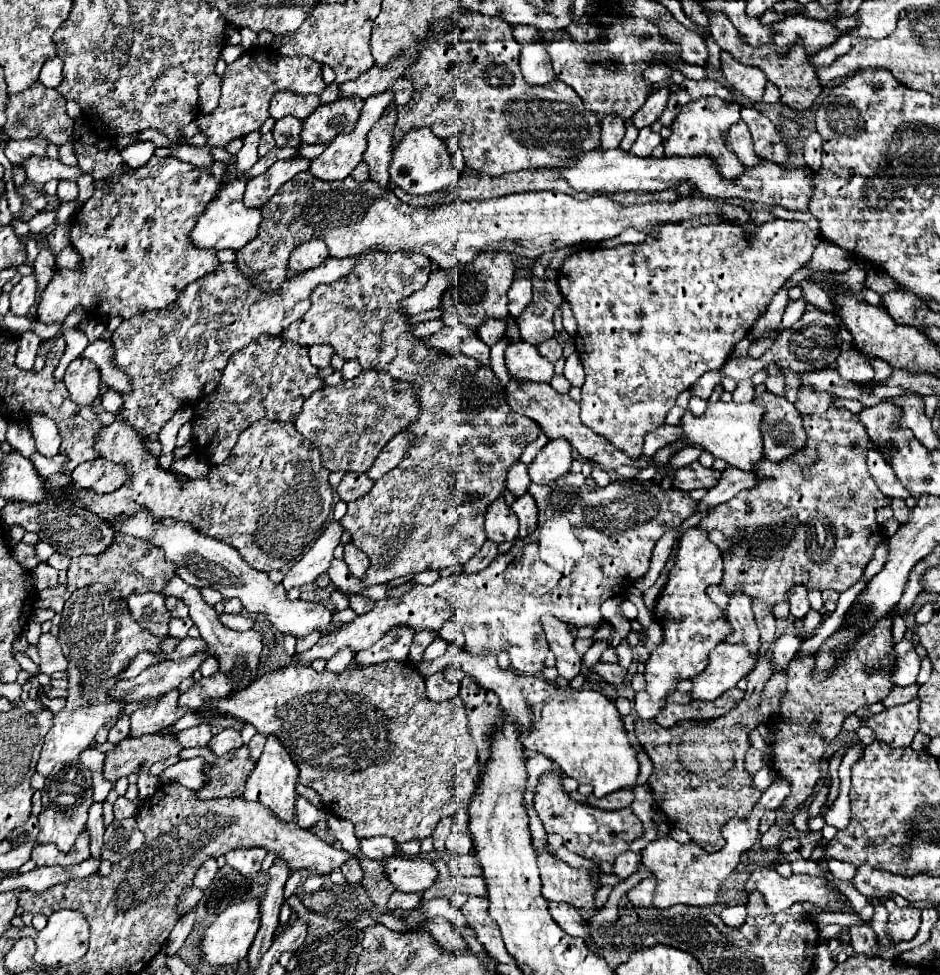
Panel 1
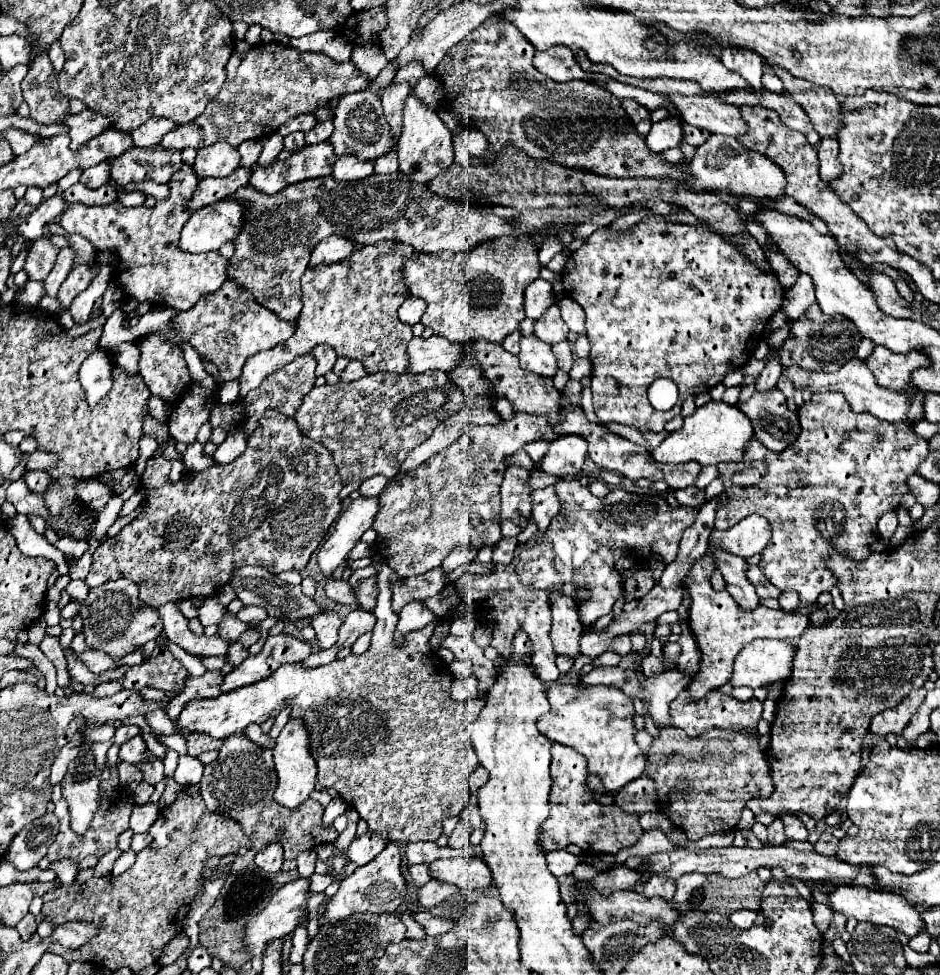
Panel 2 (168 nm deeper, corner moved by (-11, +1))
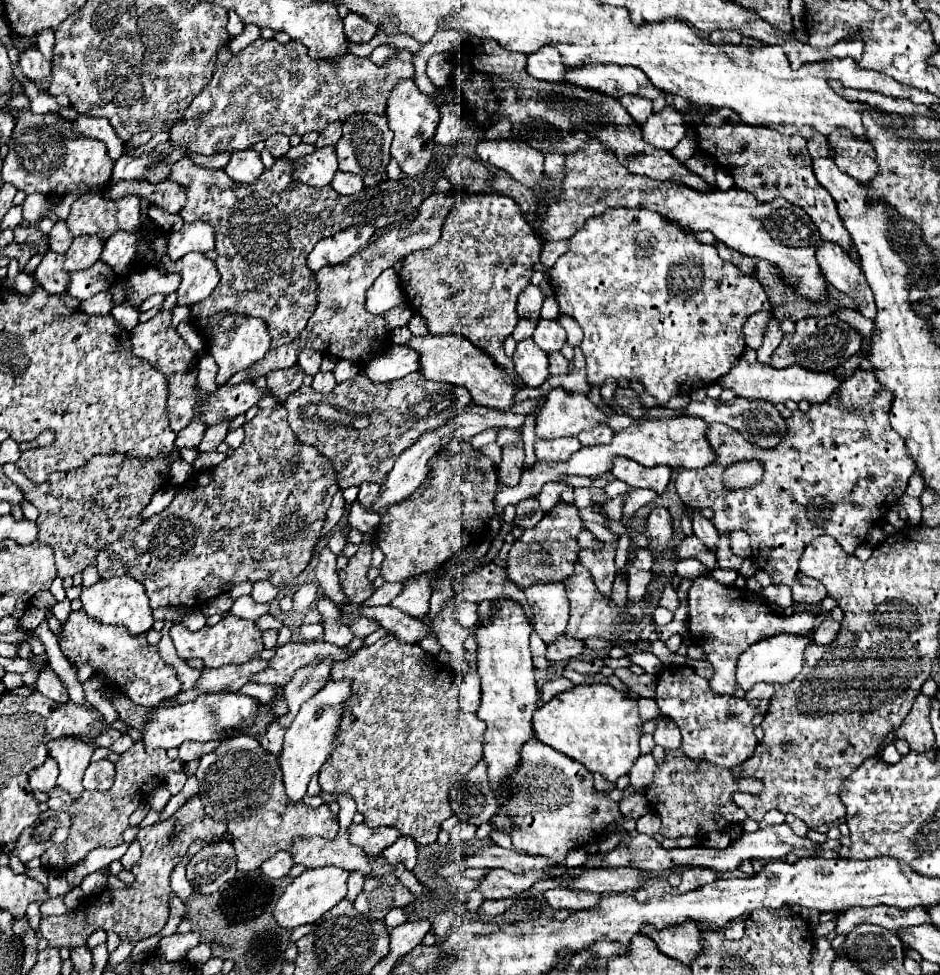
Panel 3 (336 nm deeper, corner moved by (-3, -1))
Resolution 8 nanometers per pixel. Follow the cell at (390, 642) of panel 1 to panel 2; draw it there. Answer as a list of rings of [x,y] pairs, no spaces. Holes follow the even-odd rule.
[[[411,601],[411,603],[407,603],[399,611],[399,623],[397,623],[397,631],[395,631],[395,643],[401,643],[405,633],[423,629],[433,619],[435,619],[435,615],[425,607],[423,601]]]

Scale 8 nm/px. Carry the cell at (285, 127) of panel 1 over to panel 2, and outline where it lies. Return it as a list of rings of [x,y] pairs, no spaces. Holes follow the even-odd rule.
[[[319,121],[315,129],[311,129],[309,133],[305,133],[305,141],[307,145],[313,145],[313,143],[323,143],[329,139],[329,135],[333,133],[333,121]]]

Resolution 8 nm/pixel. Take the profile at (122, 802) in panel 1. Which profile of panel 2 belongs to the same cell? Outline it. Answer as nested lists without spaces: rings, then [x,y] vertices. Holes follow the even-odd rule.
[[[145,803],[145,805],[135,805],[133,815],[131,815],[131,831],[133,833],[147,833],[151,823],[159,815],[159,805]]]

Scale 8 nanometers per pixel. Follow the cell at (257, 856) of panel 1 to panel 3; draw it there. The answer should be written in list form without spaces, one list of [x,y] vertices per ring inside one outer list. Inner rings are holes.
[[[277,851],[273,857],[263,861],[261,871],[271,879],[279,879],[279,877],[285,877],[289,873],[291,865],[293,865],[291,855],[287,851]]]

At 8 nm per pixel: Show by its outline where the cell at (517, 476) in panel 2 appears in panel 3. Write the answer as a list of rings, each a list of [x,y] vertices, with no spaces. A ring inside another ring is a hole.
[[[523,441],[503,447],[503,461],[497,467],[497,477],[501,487],[513,487],[519,483],[523,473],[523,459],[525,459]]]

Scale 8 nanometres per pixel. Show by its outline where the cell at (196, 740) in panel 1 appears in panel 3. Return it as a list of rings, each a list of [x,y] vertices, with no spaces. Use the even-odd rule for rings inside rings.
[[[185,741],[179,747],[179,757],[181,761],[191,761],[191,759],[201,759],[209,751],[215,751],[219,741],[209,741],[209,743],[195,743],[195,741]]]

